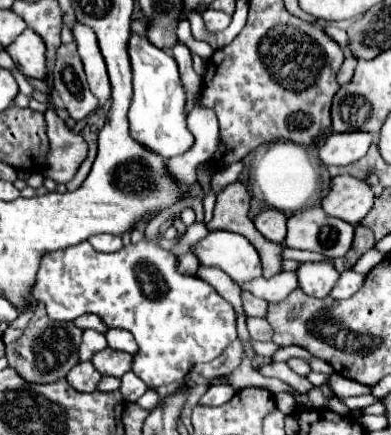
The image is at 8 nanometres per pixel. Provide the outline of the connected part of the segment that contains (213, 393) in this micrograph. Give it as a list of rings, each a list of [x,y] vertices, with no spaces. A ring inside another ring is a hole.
[[[217,384],[217,386],[211,386],[203,398],[201,398],[201,404],[205,406],[219,406],[219,404],[225,404],[233,398],[235,390],[229,386],[229,384]]]

